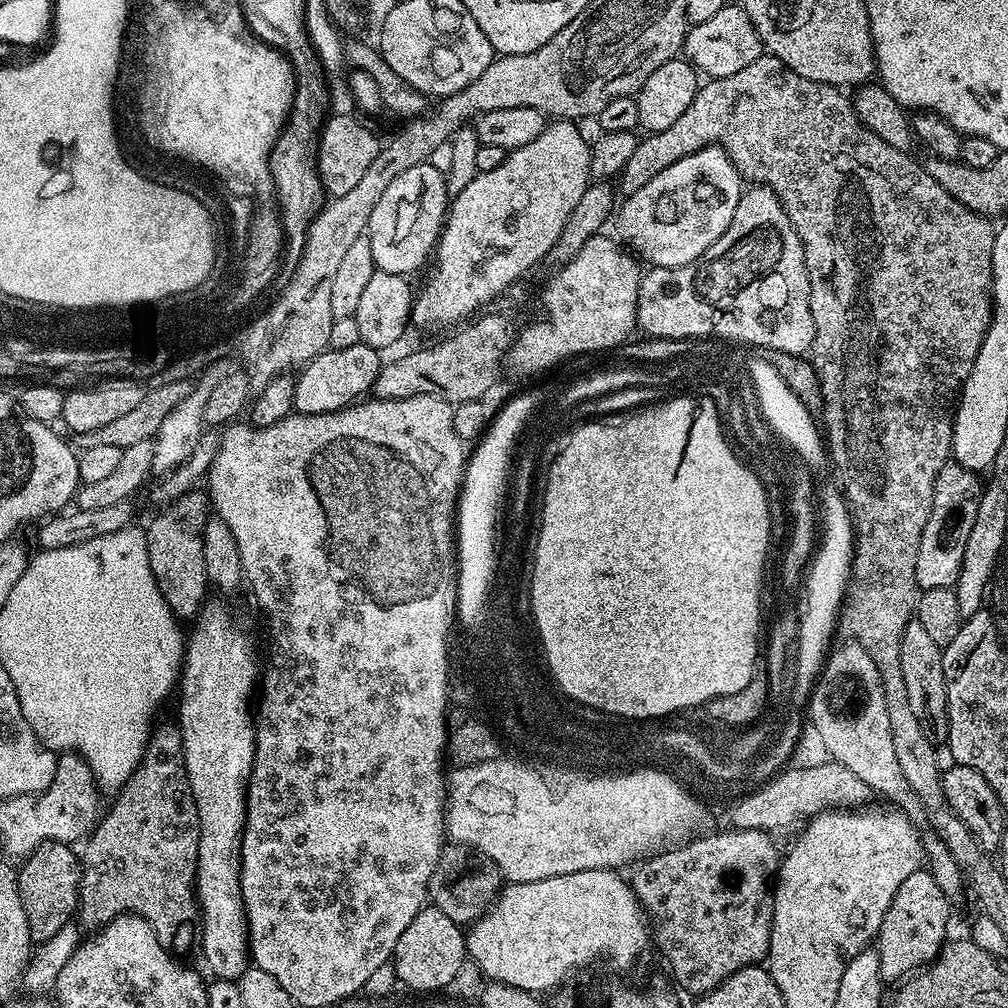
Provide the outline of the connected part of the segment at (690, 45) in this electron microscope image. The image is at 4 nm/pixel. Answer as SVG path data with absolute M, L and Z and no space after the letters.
M728 2L714 18L701 24L693 24L684 33L683 59L687 60L697 73L717 80L730 74L738 74L738 70L750 66L754 58L765 51L764 43L760 40L758 30L754 30L754 22L750 22L750 14L740 7L739 3Z

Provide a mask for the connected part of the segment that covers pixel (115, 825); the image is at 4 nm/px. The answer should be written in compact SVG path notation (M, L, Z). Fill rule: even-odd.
M175 723L155 729L148 739L141 760L123 788L115 793L112 809L98 823L82 848L82 875L78 897L78 920L85 929L99 930L115 916L141 916L154 930L162 946L173 953L188 952L198 940L198 901L196 863L200 841L200 819L190 790L184 761L184 739Z

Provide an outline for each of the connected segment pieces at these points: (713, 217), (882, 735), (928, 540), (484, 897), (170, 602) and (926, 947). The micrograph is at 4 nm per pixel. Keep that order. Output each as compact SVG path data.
M709 146L674 162L674 166L666 166L642 190L627 197L624 205L619 205L620 232L624 235L623 243L641 261L649 260L649 265L657 268L681 268L694 262L706 251L730 226L730 218L734 218L734 210L740 201L742 177L740 171L730 162L730 158L719 146Z
M847 642L836 653L827 657L822 671L811 690L810 724L816 727L824 748L831 759L846 770L858 774L866 786L870 786L873 793L885 796L889 805L895 806L903 812L911 824L919 825L925 819L926 813L922 802L910 790L910 782L902 774L902 766L898 766L898 758L894 754L894 738L890 738L890 717L886 711L886 694L882 690L883 678L878 674L878 666L874 666L874 658L866 654L861 644Z
M949 462L938 470L938 478L934 482L934 502L930 518L926 522L926 530L922 530L922 542L918 546L918 566L916 567L917 589L951 588L955 589L958 574L962 566L962 554L966 554L966 538L970 538L970 530L974 527L974 514L978 514L978 502L982 491L982 480L977 473L955 462Z
M449 843L440 852L438 866L430 878L428 898L430 904L446 914L458 925L471 925L473 920L485 915L496 903L502 891L502 875L490 857L479 856L464 844Z
M193 490L184 496L179 496L167 505L146 527L148 537L148 561L150 570L157 580L158 590L166 602L166 606L171 610L172 615L177 621L188 622L195 621L199 616L201 608L206 603L204 595L210 592L208 575L206 574L206 562L202 558L202 538L204 537L204 527L210 515L210 501L203 491Z
M926 870L910 874L910 878L898 886L898 894L894 894L894 902L890 902L886 918L882 918L880 935L874 941L874 947L880 954L880 973L885 982L900 980L904 975L907 977L936 959L949 935L948 904L950 897Z

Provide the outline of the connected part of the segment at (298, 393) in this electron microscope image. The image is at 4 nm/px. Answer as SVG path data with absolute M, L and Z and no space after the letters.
M366 343L355 344L346 350L327 350L315 356L310 363L299 369L295 377L293 409L299 415L313 416L327 412L340 412L371 393L380 373L381 353Z

